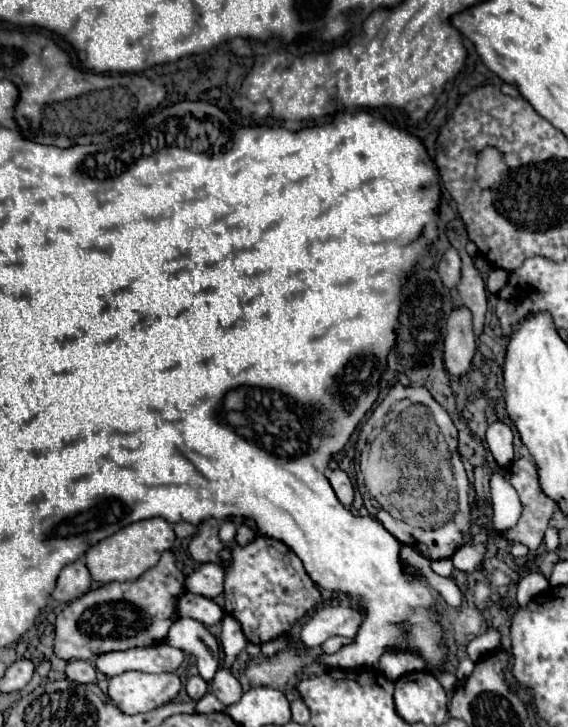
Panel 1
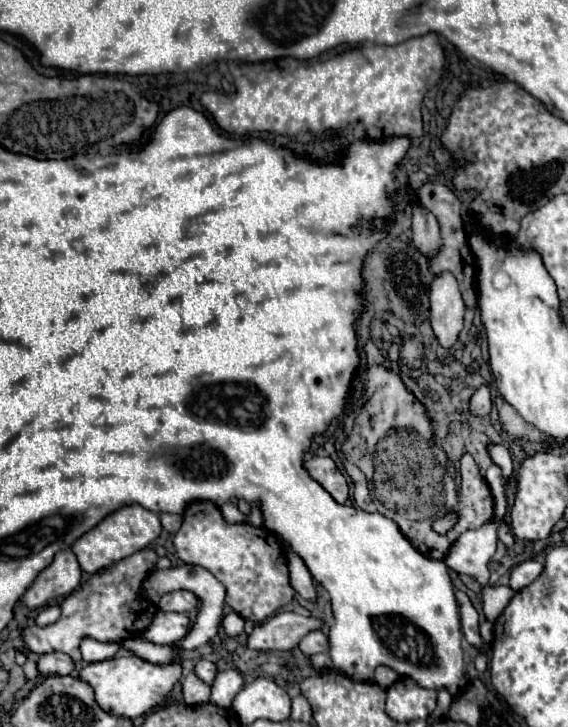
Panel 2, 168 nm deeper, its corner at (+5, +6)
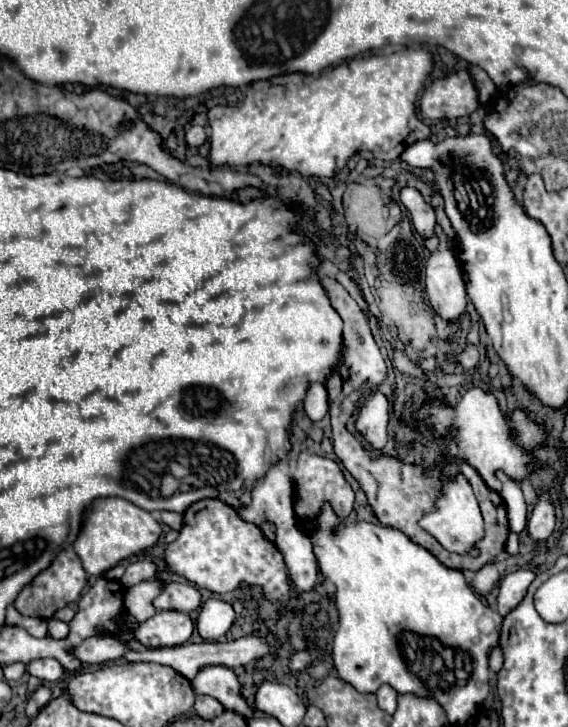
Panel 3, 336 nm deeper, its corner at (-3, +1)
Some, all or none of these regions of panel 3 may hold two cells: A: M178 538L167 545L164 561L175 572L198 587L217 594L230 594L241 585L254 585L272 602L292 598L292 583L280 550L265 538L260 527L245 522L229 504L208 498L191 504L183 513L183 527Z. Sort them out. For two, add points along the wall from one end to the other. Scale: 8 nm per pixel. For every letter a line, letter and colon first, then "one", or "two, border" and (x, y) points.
A: one

